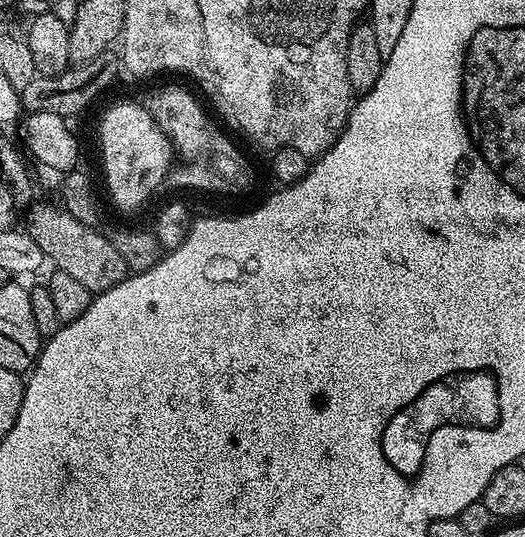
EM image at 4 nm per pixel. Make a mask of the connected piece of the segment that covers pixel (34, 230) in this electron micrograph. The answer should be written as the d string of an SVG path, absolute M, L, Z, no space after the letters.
M55 203L35 204L27 209L29 212L26 231L32 235L34 242L38 242L45 257L51 263L52 260L56 263L55 267L59 271L70 274L70 278L82 282L82 286L86 286L86 290L93 294L118 286L118 282L122 282L124 277L129 275L130 269L122 254L118 254L116 247L108 241L107 235L101 229L82 223Z

